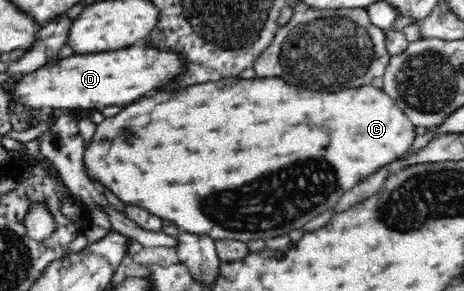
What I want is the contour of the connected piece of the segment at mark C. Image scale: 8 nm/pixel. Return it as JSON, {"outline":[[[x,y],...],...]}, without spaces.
{"outline":[[[240,77],[234,78],[225,78],[223,81],[209,81],[209,83],[201,83],[201,85],[189,85],[187,89],[183,89],[183,91],[179,91],[177,95],[173,95],[171,99],[167,99],[167,93],[163,91],[163,93],[153,93],[151,97],[143,97],[141,101],[137,101],[137,103],[133,103],[133,105],[129,105],[129,107],[125,107],[121,113],[117,113],[115,117],[109,117],[109,119],[105,119],[103,123],[99,123],[97,125],[97,131],[95,131],[95,137],[93,137],[93,141],[91,141],[91,145],[86,145],[84,152],[84,165],[87,171],[87,176],[91,178],[91,181],[97,180],[99,183],[103,183],[105,187],[109,187],[113,194],[119,198],[121,201],[125,201],[125,206],[129,205],[139,205],[142,209],[145,209],[154,216],[160,217],[161,219],[167,219],[174,222],[174,225],[177,226],[183,232],[189,232],[194,234],[204,234],[205,236],[212,237],[214,240],[217,239],[229,239],[229,240],[237,240],[248,242],[251,239],[262,239],[266,241],[266,239],[271,239],[271,237],[279,237],[279,235],[285,235],[285,233],[291,233],[291,231],[295,231],[297,228],[302,228],[306,223],[309,223],[311,219],[317,217],[319,213],[325,213],[325,209],[331,209],[339,199],[341,199],[341,195],[345,193],[345,191],[349,191],[349,189],[353,189],[357,183],[361,183],[365,177],[369,177],[369,175],[373,175],[375,171],[379,171],[381,167],[385,168],[385,165],[389,165],[389,163],[393,164],[395,161],[404,158],[404,156],[411,151],[411,147],[414,145],[416,141],[416,126],[409,120],[407,114],[397,104],[393,101],[393,98],[389,97],[389,94],[385,93],[385,90],[381,88],[375,88],[371,85],[361,85],[359,89],[345,89],[345,91],[341,91],[341,93],[317,93],[317,91],[309,91],[309,89],[303,89],[303,87],[295,87],[295,85],[289,85],[289,83],[285,83],[283,79],[279,79],[279,77],[267,77],[267,79],[243,79]]]}

